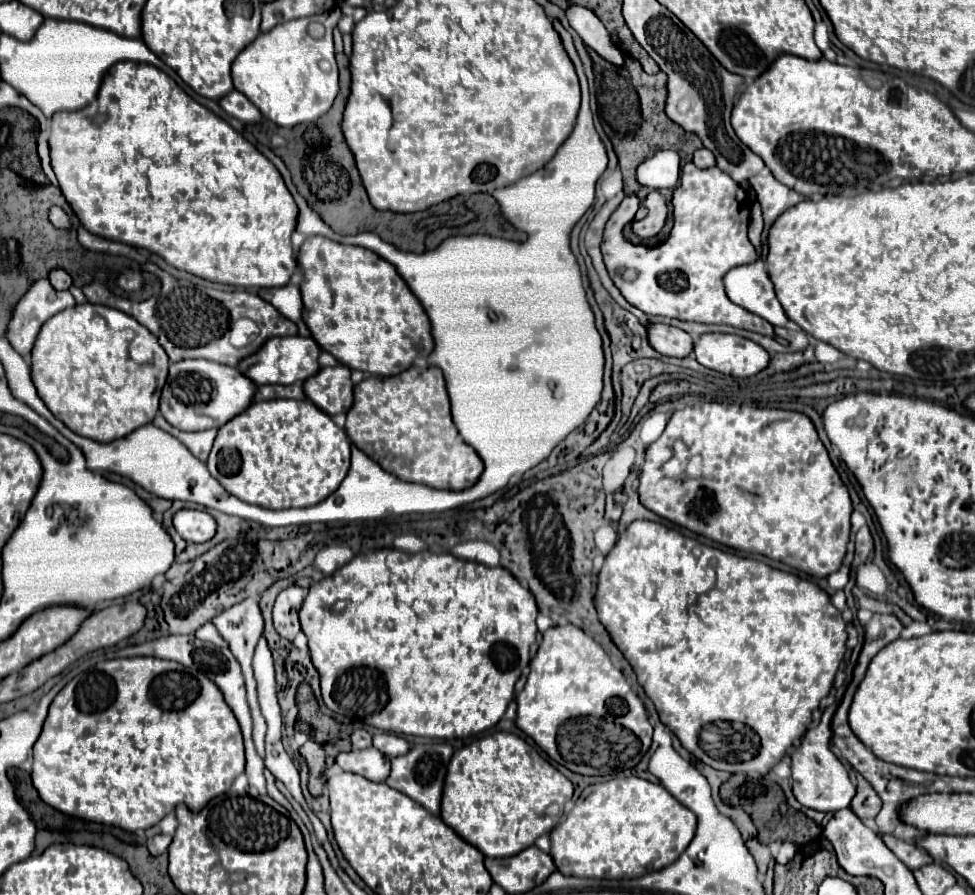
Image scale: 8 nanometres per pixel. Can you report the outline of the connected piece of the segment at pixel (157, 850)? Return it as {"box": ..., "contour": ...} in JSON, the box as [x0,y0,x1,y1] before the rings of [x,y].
{"box":[149,835,171,857],"contour":[[[155,835],[155,837],[151,839],[151,843],[149,843],[149,853],[151,853],[153,857],[165,853],[167,847],[169,847],[169,843],[171,843],[171,837],[169,837],[169,835]]]}

